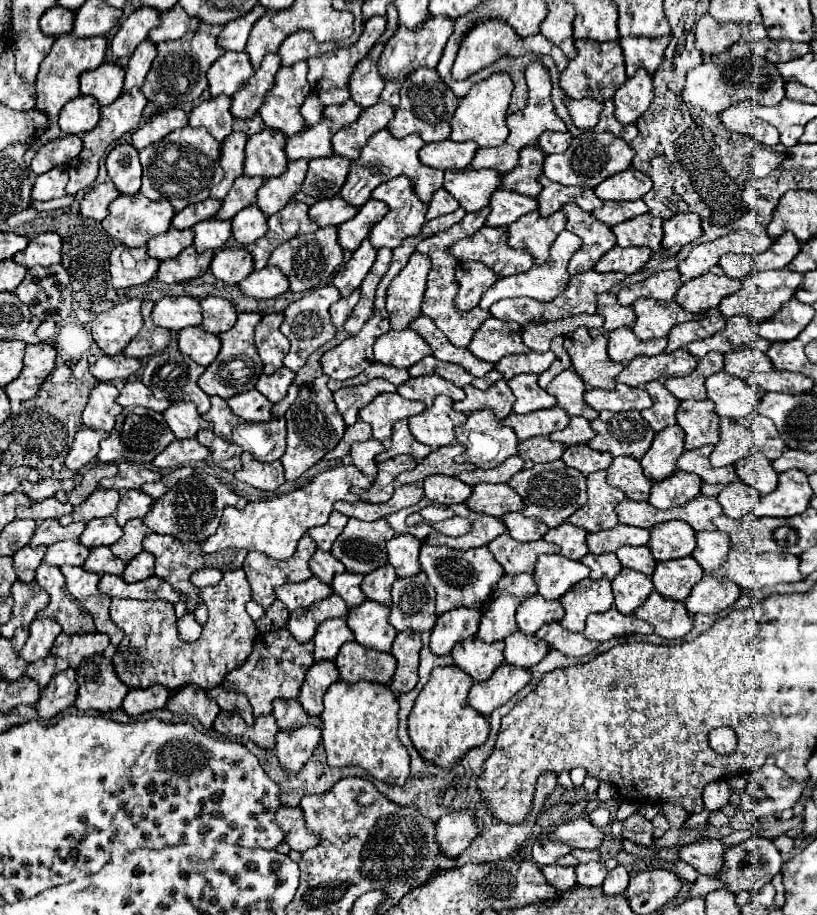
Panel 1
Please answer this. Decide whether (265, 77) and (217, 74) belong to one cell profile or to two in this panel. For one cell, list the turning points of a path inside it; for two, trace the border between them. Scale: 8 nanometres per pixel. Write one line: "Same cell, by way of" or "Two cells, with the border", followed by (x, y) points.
Two cells, with the border (232, 97), (237, 91), (239, 91), (239, 89), (242, 89), (247, 84), (247, 81), (250, 81), (250, 78), (256, 73), (256, 70)

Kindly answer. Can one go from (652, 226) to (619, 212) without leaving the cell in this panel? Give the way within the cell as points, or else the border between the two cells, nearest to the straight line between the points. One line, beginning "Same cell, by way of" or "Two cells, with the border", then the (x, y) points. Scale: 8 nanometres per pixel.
Two cells, with the border (612, 228), (619, 223), (623, 223), (623, 221), (628, 221), (633, 219), (633, 217), (638, 217), (648, 212)

